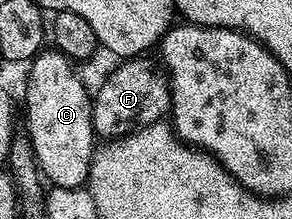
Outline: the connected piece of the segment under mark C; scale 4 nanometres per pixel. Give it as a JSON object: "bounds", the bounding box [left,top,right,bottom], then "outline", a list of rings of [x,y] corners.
{"bounds":[25,47,97,189],"outline":[[[47,47],[39,52],[30,62],[29,68],[31,70],[27,73],[27,126],[25,126],[25,132],[31,140],[40,174],[48,182],[51,180],[50,184],[55,187],[78,189],[86,186],[91,176],[91,163],[97,152],[97,138],[91,118],[92,94],[88,93],[83,78],[77,72],[71,58],[66,57],[54,47]]]}

